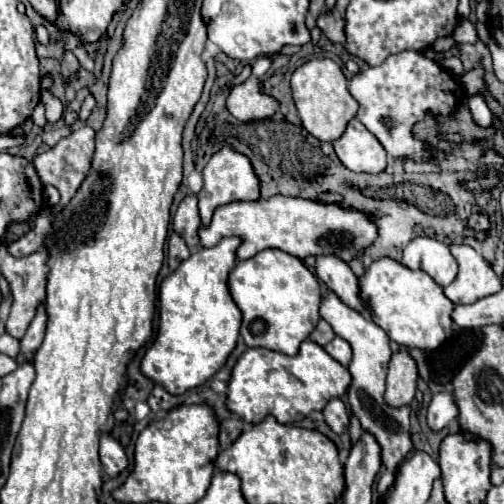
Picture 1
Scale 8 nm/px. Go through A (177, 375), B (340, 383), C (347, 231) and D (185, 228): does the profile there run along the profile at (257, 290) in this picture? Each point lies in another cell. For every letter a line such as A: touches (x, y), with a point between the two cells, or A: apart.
A: touches (234, 299)
B: touches (279, 350)
C: touches (274, 248)
D: apart

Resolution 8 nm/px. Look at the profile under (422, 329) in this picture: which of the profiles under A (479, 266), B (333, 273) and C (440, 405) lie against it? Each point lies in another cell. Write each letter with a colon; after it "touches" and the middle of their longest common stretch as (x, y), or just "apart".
A: touches (447, 297)
B: touches (362, 296)
C: apart

